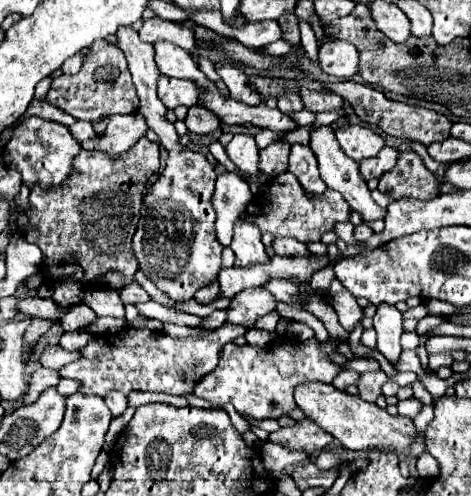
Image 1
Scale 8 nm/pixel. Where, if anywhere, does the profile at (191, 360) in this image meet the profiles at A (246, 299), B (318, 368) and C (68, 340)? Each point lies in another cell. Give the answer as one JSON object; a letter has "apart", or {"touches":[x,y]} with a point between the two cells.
{"A":{"touches":[237,324]},"B":{"touches":[213,369]},"C":{"touches":[87,342]}}

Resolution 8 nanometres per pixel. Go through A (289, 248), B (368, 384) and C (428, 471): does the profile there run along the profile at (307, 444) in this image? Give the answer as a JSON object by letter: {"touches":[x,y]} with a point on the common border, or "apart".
{"A":"apart","B":"apart","C":"apart"}

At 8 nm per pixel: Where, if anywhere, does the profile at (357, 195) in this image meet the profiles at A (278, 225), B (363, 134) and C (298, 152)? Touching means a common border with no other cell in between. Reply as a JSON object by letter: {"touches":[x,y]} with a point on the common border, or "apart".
{"A":{"touches":[341,195]},"B":{"touches":[342,150]},"C":{"touches":[317,166]}}

